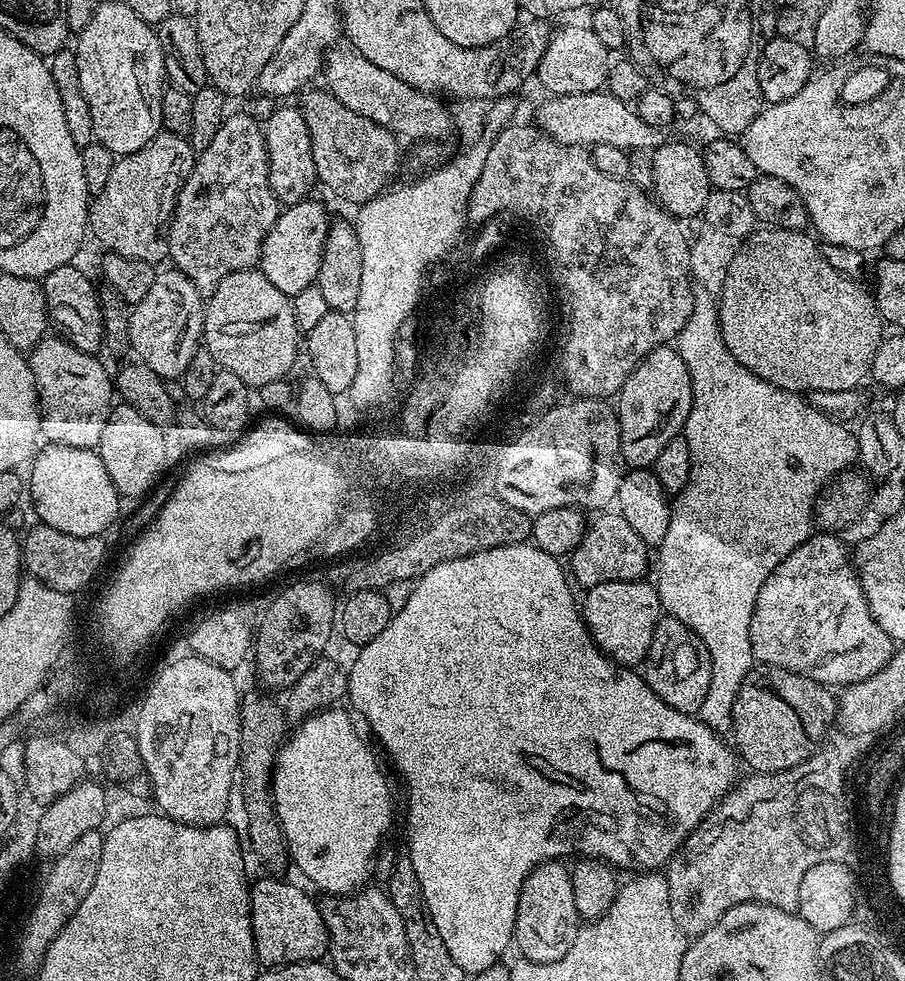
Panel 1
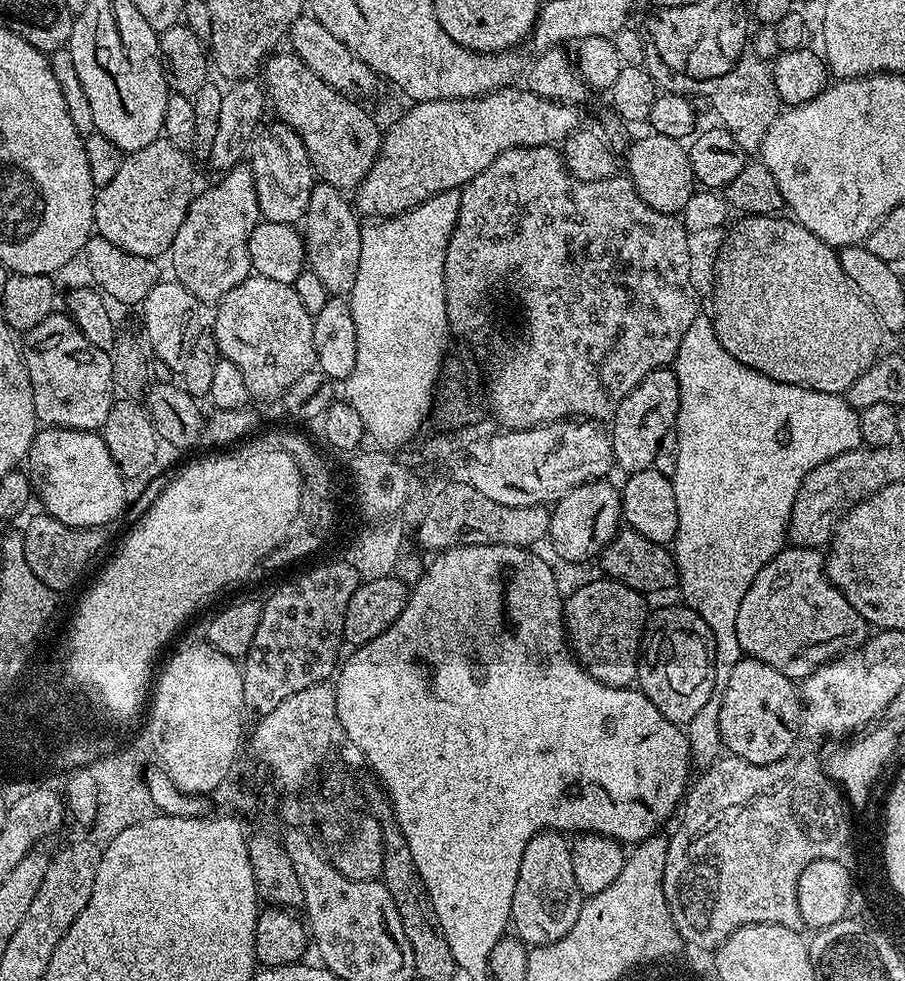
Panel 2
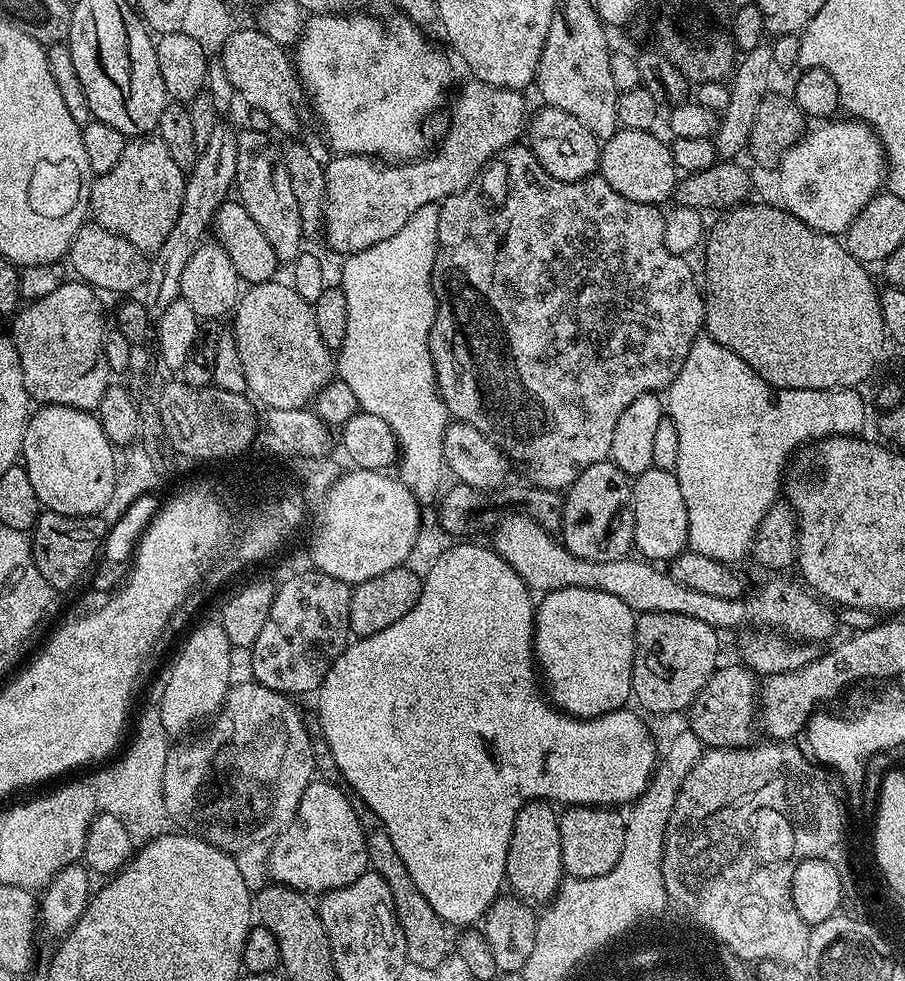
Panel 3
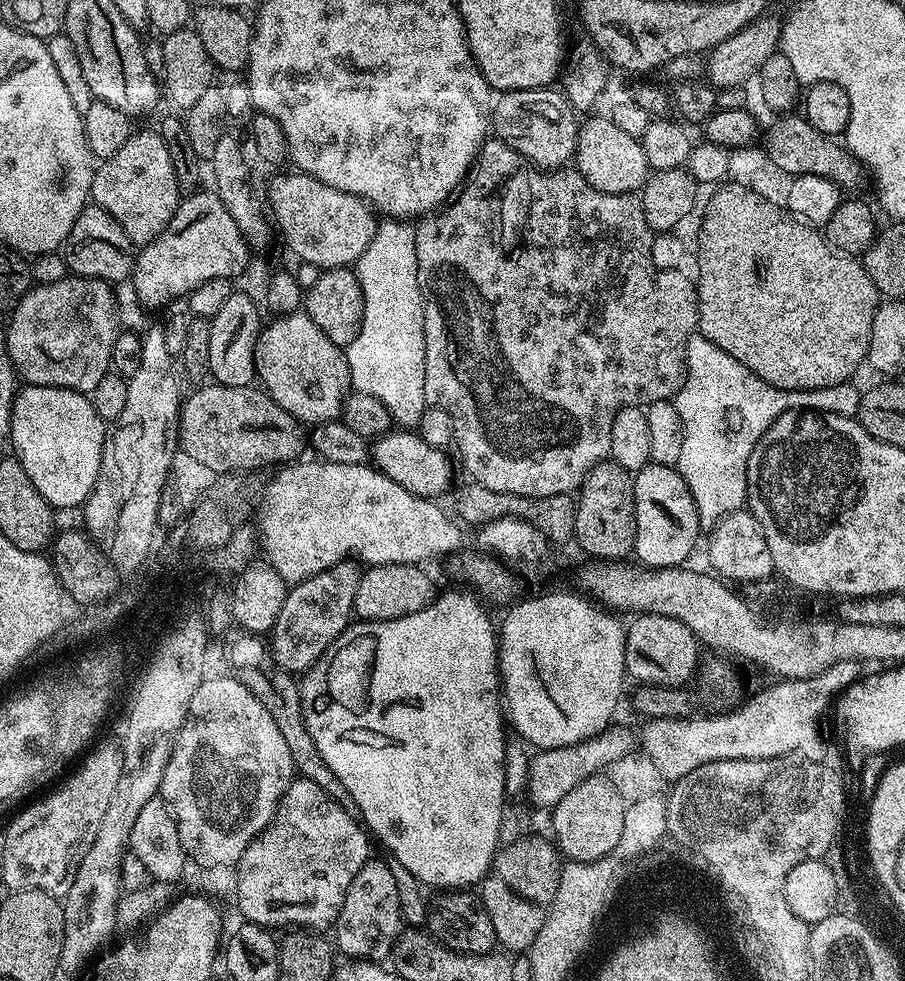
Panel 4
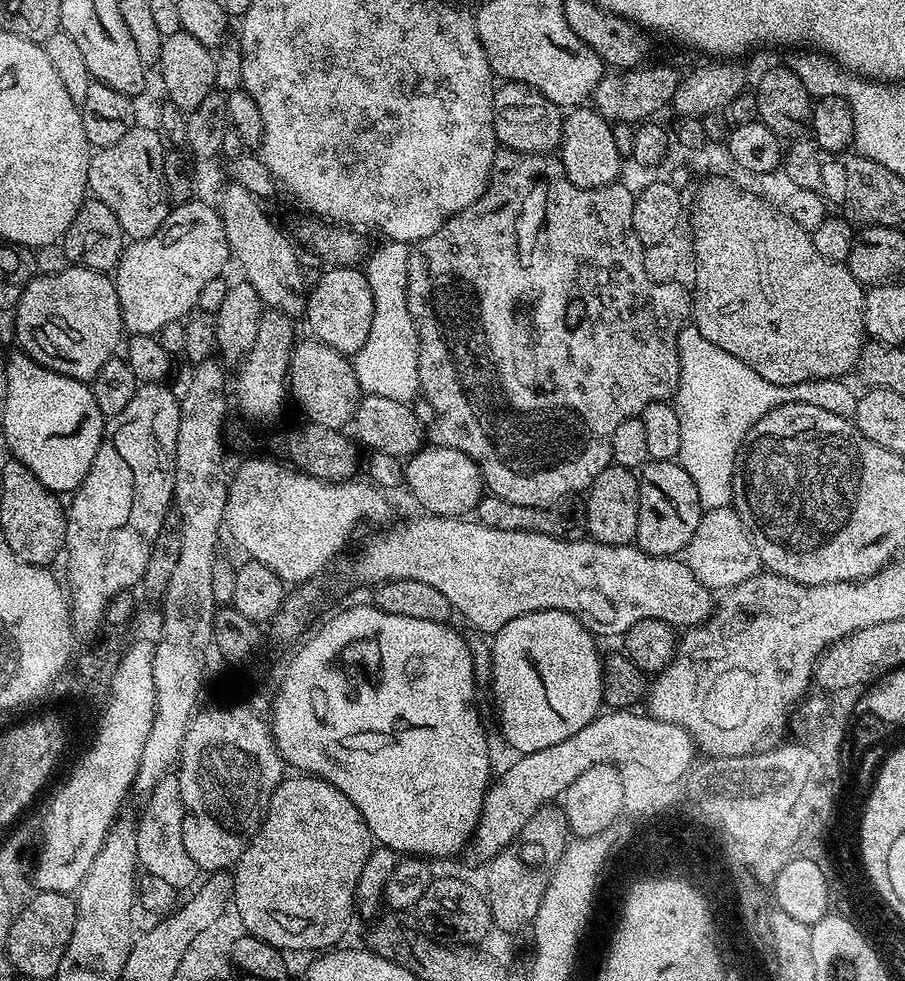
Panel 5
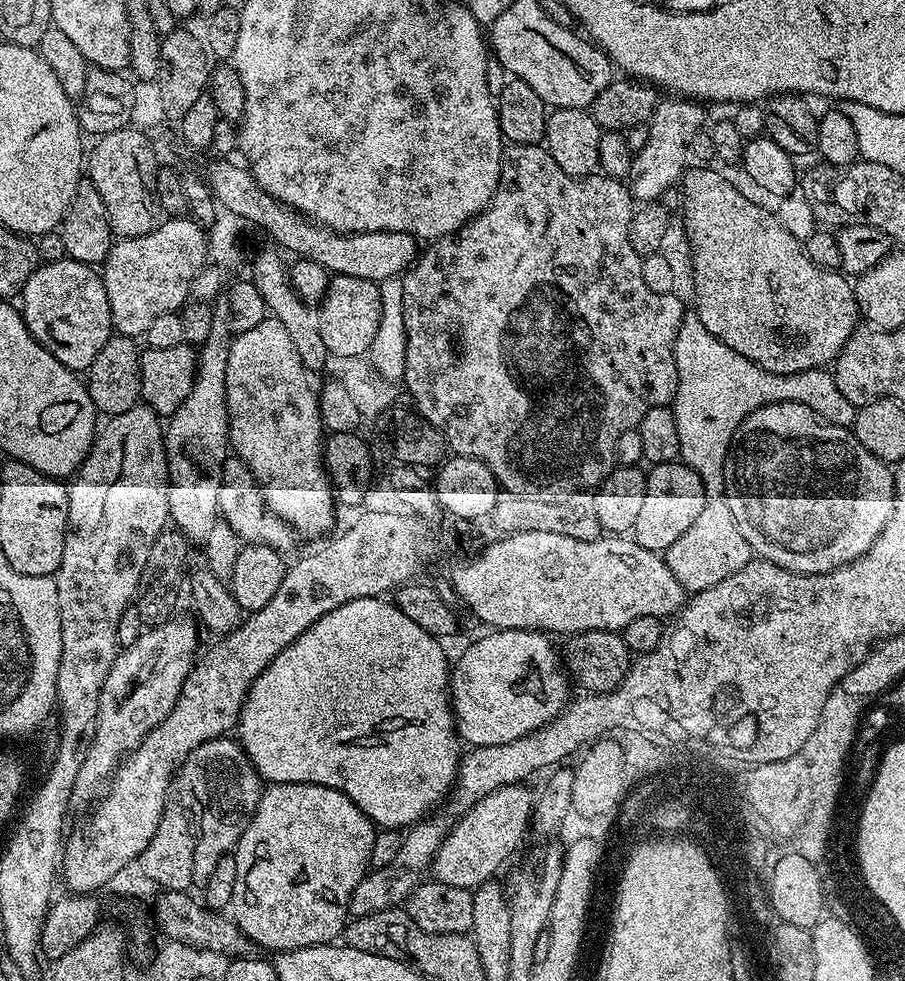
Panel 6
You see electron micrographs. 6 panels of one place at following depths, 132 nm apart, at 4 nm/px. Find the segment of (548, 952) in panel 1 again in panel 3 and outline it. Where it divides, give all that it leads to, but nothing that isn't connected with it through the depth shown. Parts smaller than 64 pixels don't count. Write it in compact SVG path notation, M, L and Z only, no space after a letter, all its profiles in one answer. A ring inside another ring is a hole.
M530 800L528 803L522 806L522 810L518 810L518 814L514 818L514 830L510 834L510 850L506 854L506 884L520 900L525 902L531 902L536 906L544 906L551 901L552 897L556 895L556 891L560 888L560 883L566 879L566 873L564 871L564 863L562 862L562 834L560 833L560 817L557 809L553 807L551 803L542 800Z

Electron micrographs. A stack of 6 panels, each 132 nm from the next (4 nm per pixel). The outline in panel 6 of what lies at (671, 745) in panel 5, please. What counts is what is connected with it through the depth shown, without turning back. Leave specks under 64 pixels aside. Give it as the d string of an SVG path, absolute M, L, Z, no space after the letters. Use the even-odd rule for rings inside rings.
M515 784L506 785L486 794L457 819L442 842L430 869L435 883L475 890L493 879L497 875L495 872L507 862L508 856L514 855L516 847L525 843L522 838L527 823L525 817L533 809L534 792L531 788L522 792Z

